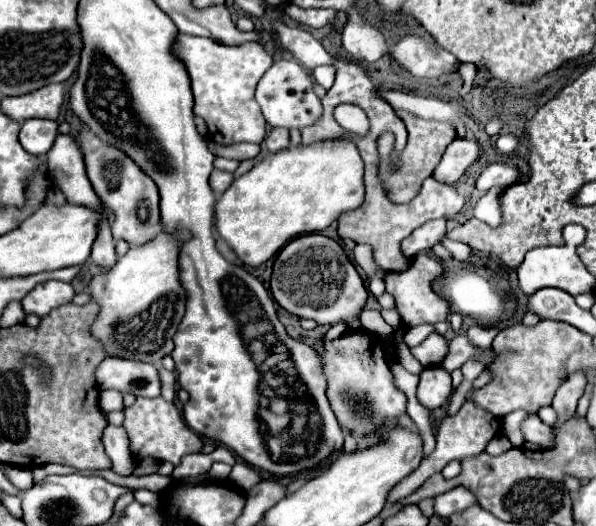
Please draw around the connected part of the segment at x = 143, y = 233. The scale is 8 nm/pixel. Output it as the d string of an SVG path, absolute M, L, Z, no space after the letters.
M83 122L79 126L79 136L75 138L75 142L83 148L87 178L91 178L95 194L99 196L103 208L113 214L113 238L123 238L129 244L145 244L147 240L155 238L163 230L159 222L159 194L155 182L123 150L109 144L101 144Z

